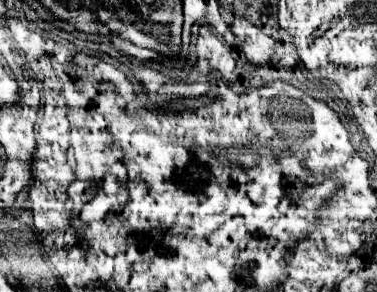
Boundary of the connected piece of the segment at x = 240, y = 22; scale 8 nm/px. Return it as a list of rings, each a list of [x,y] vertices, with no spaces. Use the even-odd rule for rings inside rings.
[[[237,19],[235,25],[237,25],[237,29],[235,29],[237,43],[241,45],[241,49],[247,55],[247,59],[255,67],[271,63],[275,41],[269,35],[265,35],[261,29],[257,29],[251,23],[247,23],[245,19]],[[249,25],[251,25],[251,29],[249,29]]]

